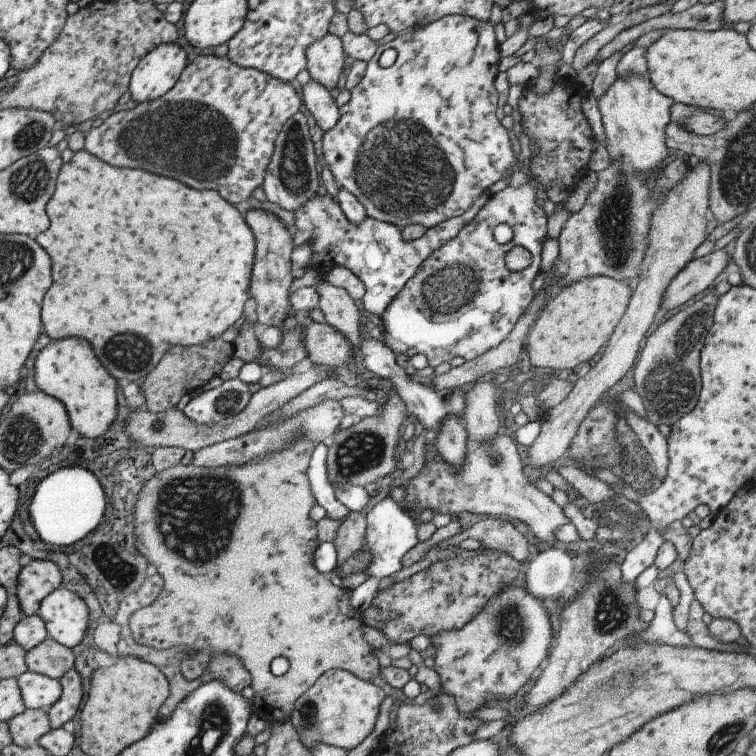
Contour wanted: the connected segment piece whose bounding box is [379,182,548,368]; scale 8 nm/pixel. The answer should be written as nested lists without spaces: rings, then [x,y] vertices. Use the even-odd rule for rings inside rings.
[[[528,182],[518,188],[506,187],[492,194],[476,216],[462,227],[458,234],[444,246],[435,250],[419,267],[417,273],[404,285],[404,288],[390,301],[380,318],[383,332],[379,337],[396,355],[424,354],[429,365],[436,368],[441,362],[450,362],[460,356],[467,361],[488,352],[502,342],[520,315],[533,299],[532,281],[540,271],[542,240],[547,236],[547,216],[538,206],[536,184]],[[498,224],[508,224],[512,228],[513,238],[499,244],[494,239],[494,228]],[[514,246],[524,246],[532,255],[532,263],[524,270],[513,272],[506,267],[504,256]]]

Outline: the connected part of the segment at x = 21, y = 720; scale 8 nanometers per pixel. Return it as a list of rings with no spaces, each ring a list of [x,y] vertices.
[[[26,709],[7,723],[13,742],[19,747],[33,747],[51,729],[49,714],[44,709]]]

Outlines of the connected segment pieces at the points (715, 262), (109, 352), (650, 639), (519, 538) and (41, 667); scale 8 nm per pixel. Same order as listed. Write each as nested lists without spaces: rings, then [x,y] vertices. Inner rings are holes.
[[[724,250],[692,259],[672,279],[661,298],[661,311],[674,310],[714,284],[714,279],[726,267],[730,259]]]
[[[86,150],[74,153],[70,162],[61,166],[58,173],[58,182],[55,186],[52,198],[47,202],[46,212],[50,218],[50,228],[36,237],[38,244],[50,254],[52,258],[52,286],[44,296],[42,304],[42,324],[45,332],[51,340],[66,336],[78,336],[92,344],[98,360],[102,366],[116,380],[130,380],[140,384],[150,374],[150,370],[161,361],[166,350],[172,346],[197,345],[220,337],[230,326],[236,324],[244,312],[244,304],[250,297],[251,272],[255,261],[256,239],[252,229],[248,226],[244,214],[236,209],[232,203],[222,198],[214,189],[206,189],[204,192],[192,190],[186,184],[156,176],[144,170],[132,170],[132,168],[116,168],[107,162],[100,160]]]
[[[664,595],[660,597],[654,611],[654,618],[622,641],[617,649],[620,649],[620,646],[624,648],[640,646],[640,644],[659,644],[680,648],[697,647],[687,632],[678,630],[674,625],[673,606]]]
[[[487,517],[484,520],[476,521],[475,524],[464,529],[460,534],[442,541],[440,546],[446,548],[449,545],[460,544],[466,538],[480,540],[486,549],[496,549],[508,553],[522,562],[523,565],[528,560],[529,541],[509,521]]]
[[[48,636],[25,654],[28,671],[59,679],[74,667],[74,651]]]

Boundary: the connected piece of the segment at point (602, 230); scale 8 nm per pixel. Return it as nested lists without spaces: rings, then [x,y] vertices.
[[[630,73],[625,77],[616,77],[612,85],[609,86],[608,90],[604,92],[599,98],[599,110],[600,116],[602,116],[603,126],[605,128],[605,133],[608,138],[608,148],[606,149],[609,152],[609,155],[614,159],[614,162],[610,164],[609,168],[606,168],[603,171],[597,173],[597,178],[595,180],[595,189],[588,195],[586,202],[584,203],[583,208],[581,208],[578,212],[572,213],[570,218],[566,221],[564,228],[560,231],[560,234],[557,236],[557,240],[560,244],[560,252],[559,252],[559,260],[556,261],[556,270],[552,268],[552,272],[554,273],[552,276],[552,281],[559,282],[559,288],[564,288],[564,286],[568,286],[576,281],[592,276],[592,275],[606,275],[612,278],[615,278],[619,281],[624,281],[626,278],[632,278],[634,276],[639,275],[639,268],[642,264],[642,259],[644,256],[644,251],[647,245],[647,234],[649,231],[649,222],[650,217],[652,216],[653,210],[658,206],[658,203],[663,199],[659,199],[656,202],[650,201],[648,198],[648,193],[650,189],[652,189],[662,176],[657,178],[654,182],[650,180],[650,182],[644,182],[644,178],[646,178],[646,172],[650,172],[654,166],[658,166],[664,158],[670,155],[671,150],[666,146],[665,138],[664,138],[664,129],[666,125],[672,120],[670,118],[670,106],[673,104],[674,100],[670,97],[667,97],[665,94],[662,94],[653,84],[650,79],[645,79],[642,75],[636,73]]]

